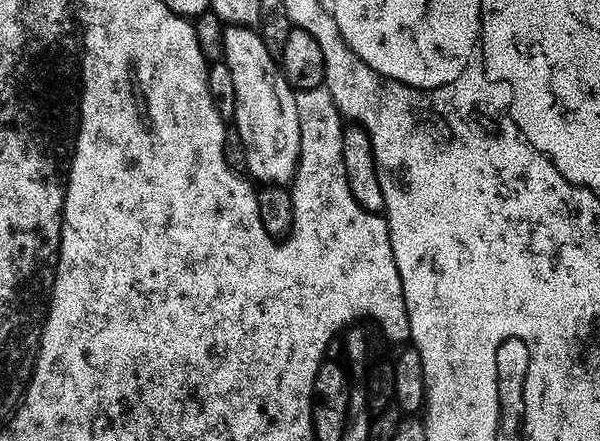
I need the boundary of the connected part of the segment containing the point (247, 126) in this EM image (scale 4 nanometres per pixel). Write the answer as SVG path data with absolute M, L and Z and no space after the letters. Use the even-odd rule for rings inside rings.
M230 27L225 31L226 38L222 41L223 47L226 48L224 62L229 71L232 71L236 87L236 115L233 124L236 128L238 127L238 137L246 148L246 165L251 173L249 176L255 182L262 181L258 183L266 187L289 186L294 180L295 173L298 172L298 159L302 150L302 132L296 93L287 83L275 54L271 53L270 48L262 42L261 32L250 27Z

